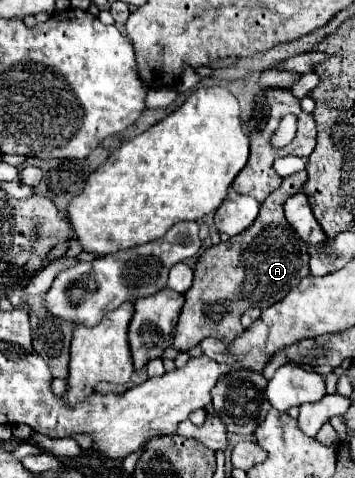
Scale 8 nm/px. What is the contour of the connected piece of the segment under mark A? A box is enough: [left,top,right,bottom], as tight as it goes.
[174,171,310,351]

